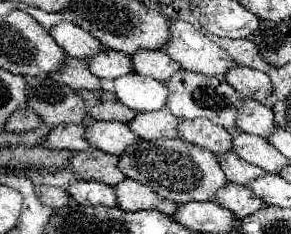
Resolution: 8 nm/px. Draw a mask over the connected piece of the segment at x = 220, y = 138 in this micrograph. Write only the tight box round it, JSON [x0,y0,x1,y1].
[179,119,231,155]

